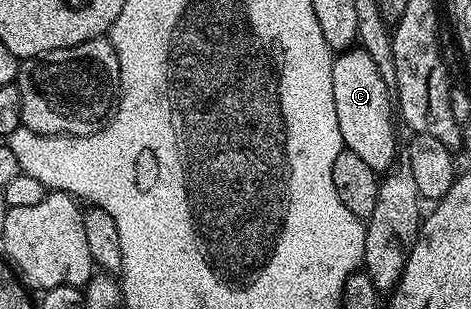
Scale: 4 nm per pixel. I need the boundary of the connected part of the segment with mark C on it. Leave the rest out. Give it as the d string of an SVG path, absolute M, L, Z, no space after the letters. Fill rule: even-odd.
M350 47L338 52L331 67L331 91L335 91L335 115L339 119L339 135L344 148L359 155L359 159L363 159L367 167L378 171L392 169L398 160L397 129L393 126L395 101L391 96L391 86L383 83L383 75L379 75L379 67L375 67L375 59L371 59L371 55L367 55L367 51L360 47Z

